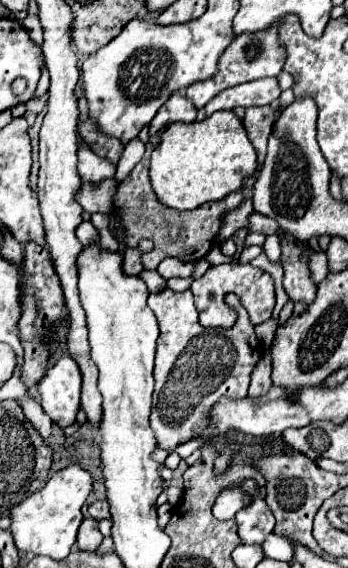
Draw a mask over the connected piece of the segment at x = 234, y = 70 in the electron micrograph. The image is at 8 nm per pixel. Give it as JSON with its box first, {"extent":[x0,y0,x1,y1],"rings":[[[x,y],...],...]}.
{"extent":[187,16,285,110],"rings":[[[283,16],[277,18],[265,30],[243,32],[243,34],[233,38],[233,42],[227,46],[225,54],[221,56],[221,72],[217,74],[217,78],[209,78],[205,82],[195,82],[193,86],[187,88],[187,98],[195,104],[197,110],[201,110],[211,98],[215,98],[225,88],[231,88],[231,86],[237,86],[237,84],[243,84],[243,82],[251,82],[251,80],[257,80],[257,78],[281,74],[283,64],[285,64],[285,46],[281,46],[281,42],[279,42],[281,20],[283,20]]]}

